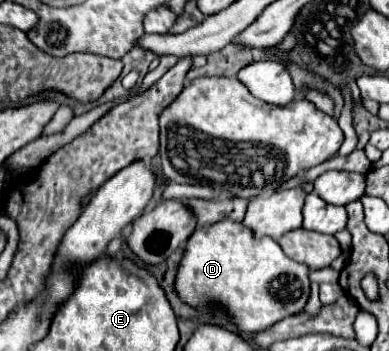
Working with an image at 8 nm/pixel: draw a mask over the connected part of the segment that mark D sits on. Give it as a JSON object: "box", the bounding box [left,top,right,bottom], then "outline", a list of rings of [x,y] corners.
{"box":[175,221,309,333],"outline":[[[219,221],[197,227],[189,237],[177,267],[175,291],[189,307],[201,313],[221,309],[239,331],[257,333],[303,311],[309,297],[309,269],[289,259],[271,237],[255,239],[243,223]]]}

